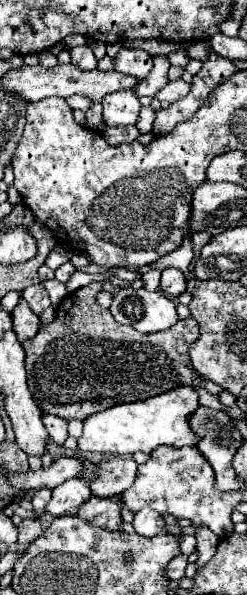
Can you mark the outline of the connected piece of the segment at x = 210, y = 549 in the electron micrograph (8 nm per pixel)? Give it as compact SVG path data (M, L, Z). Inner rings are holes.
M203 527L195 537L197 537L197 553L199 553L197 567L203 569L203 567L213 559L213 555L217 553L217 543L219 543L219 539L217 539L207 527Z

